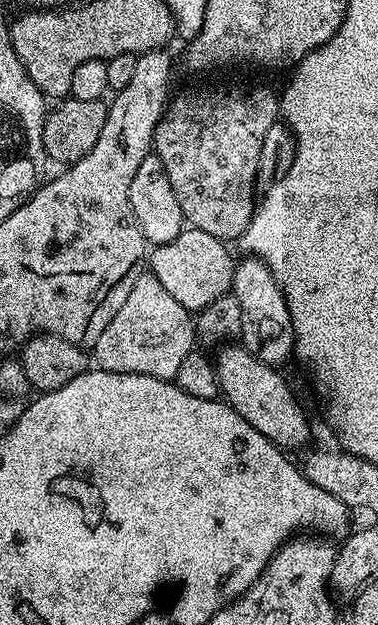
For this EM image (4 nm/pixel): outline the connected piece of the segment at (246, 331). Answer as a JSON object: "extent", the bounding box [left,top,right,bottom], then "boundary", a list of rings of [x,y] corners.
{"extent":[231,256,295,368],"boundary":[[[247,256],[244,259],[244,262],[240,261],[236,265],[235,279],[231,285],[237,304],[241,304],[241,344],[249,353],[257,356],[257,360],[261,360],[265,364],[276,368],[282,367],[282,362],[287,357],[289,359],[292,357],[295,348],[295,333],[293,332],[293,324],[289,316],[287,301],[277,284],[277,280],[273,276],[273,272],[263,263],[262,258]]]}

